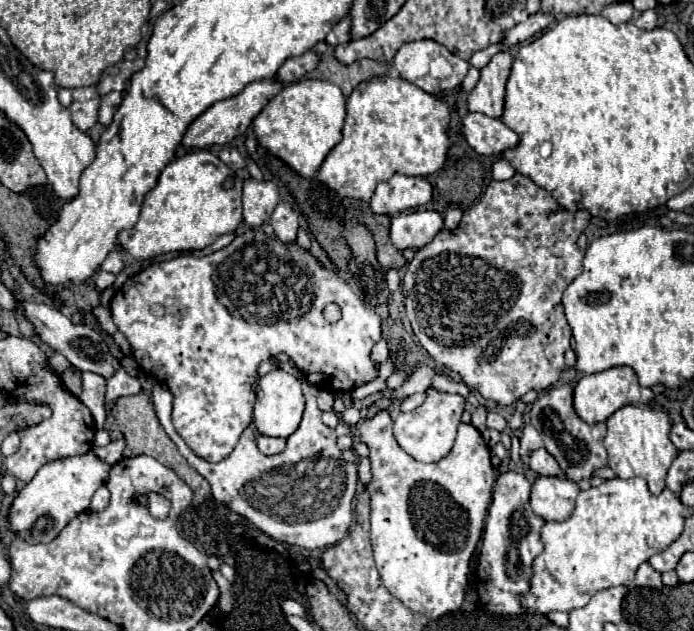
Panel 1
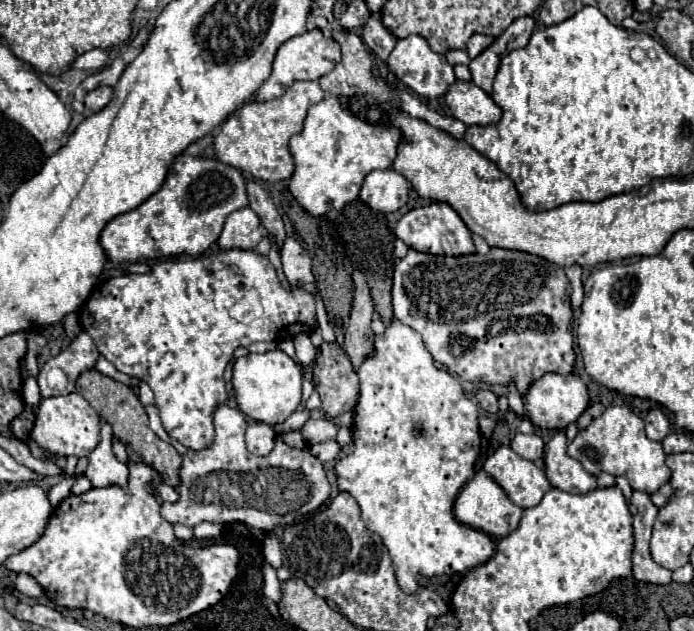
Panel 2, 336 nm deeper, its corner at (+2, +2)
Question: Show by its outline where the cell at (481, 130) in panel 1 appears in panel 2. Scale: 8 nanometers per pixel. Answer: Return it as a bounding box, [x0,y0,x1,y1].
[445,80,501,126]

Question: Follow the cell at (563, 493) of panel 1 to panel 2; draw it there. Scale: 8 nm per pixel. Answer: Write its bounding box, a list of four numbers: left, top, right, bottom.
[483,446,551,508]

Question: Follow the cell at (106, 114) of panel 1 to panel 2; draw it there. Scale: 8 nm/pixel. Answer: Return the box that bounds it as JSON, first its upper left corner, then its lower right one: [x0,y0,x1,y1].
[85,86,113,112]

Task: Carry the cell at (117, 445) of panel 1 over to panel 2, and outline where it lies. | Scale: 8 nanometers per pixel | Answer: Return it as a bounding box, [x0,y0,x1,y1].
[49,474,79,508]

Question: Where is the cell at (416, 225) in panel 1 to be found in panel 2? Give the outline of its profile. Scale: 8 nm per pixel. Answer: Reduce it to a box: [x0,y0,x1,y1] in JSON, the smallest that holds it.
[395,204,475,254]

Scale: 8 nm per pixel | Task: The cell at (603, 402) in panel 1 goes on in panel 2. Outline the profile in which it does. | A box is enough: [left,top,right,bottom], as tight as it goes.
[525,374,591,430]

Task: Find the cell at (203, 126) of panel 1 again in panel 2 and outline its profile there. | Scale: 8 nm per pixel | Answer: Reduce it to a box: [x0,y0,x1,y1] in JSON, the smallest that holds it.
[255,30,339,102]

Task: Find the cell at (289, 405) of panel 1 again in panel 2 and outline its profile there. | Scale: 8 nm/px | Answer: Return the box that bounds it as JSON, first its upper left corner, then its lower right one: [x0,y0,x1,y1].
[233,350,301,424]

